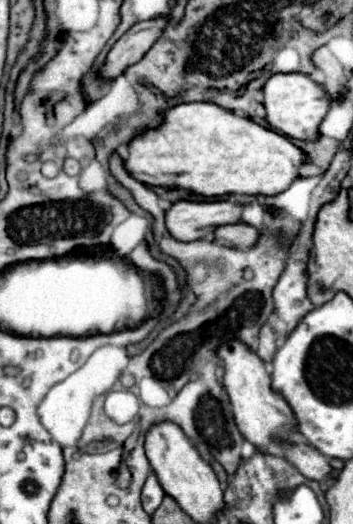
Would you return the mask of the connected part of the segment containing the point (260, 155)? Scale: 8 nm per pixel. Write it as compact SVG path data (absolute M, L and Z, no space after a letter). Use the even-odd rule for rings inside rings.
M190 102L166 110L164 124L158 130L148 130L146 134L134 138L128 144L128 150L130 156L124 160L124 164L136 180L148 186L176 186L194 190L194 194L206 198L228 194L276 196L298 178L298 168L306 160L304 152L280 132L264 128L250 118L240 118L234 112L224 110L218 104L210 102Z

